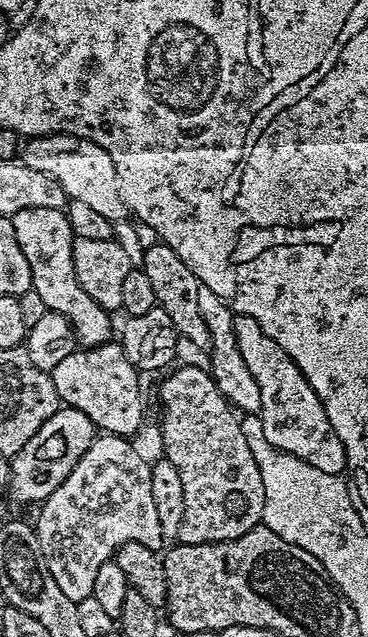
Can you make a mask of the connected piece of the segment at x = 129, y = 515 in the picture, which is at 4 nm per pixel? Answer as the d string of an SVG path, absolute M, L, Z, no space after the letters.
M95 436L64 482L37 509L36 531L44 562L48 562L48 570L56 586L60 586L62 593L72 598L74 604L93 596L96 570L100 570L100 566L108 562L124 542L140 542L140 546L149 548L163 547L160 518L156 518L156 506L152 499L151 461L145 460L130 443L125 436Z

